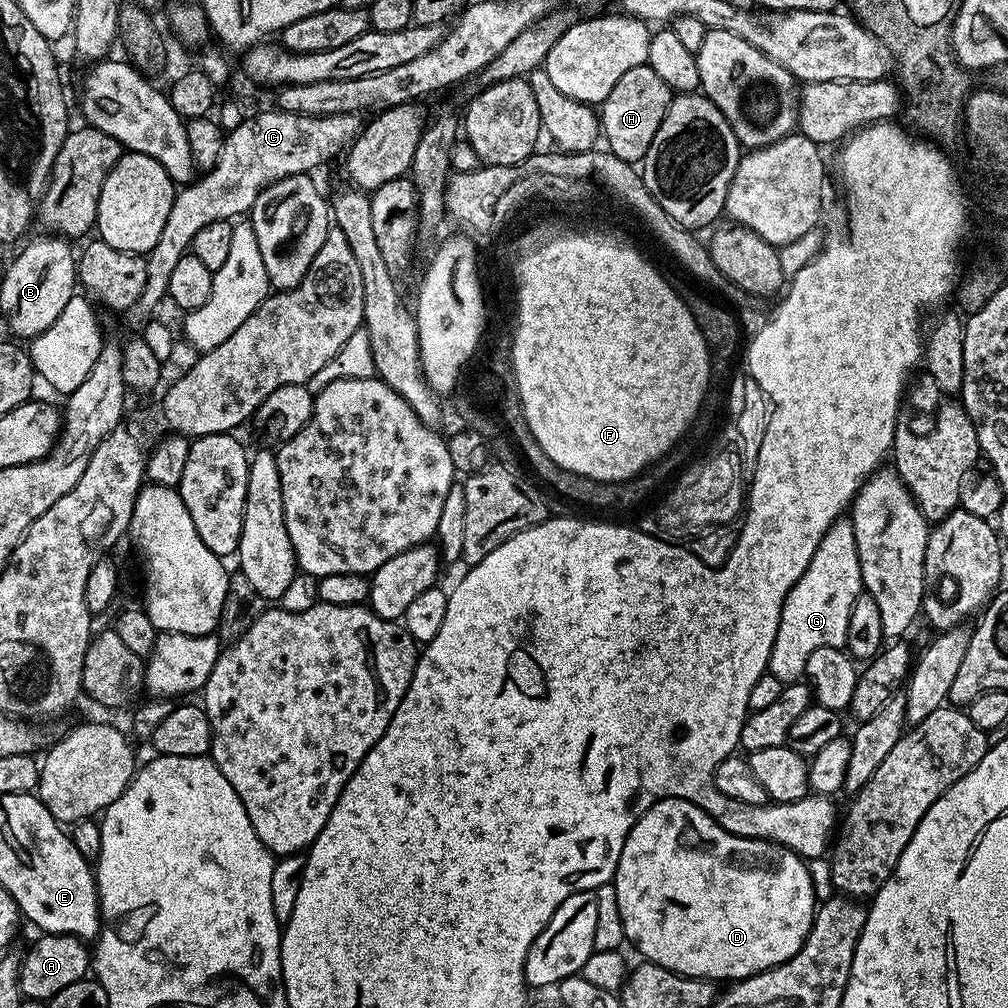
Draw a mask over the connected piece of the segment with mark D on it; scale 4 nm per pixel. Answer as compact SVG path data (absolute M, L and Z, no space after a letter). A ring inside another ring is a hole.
M673 796L667 800L657 800L646 814L642 814L636 820L635 826L630 830L626 838L626 846L622 846L622 858L618 858L618 866L614 883L618 894L618 914L622 914L622 926L624 927L624 938L629 945L633 944L641 952L643 959L650 964L657 964L666 970L676 972L679 976L693 976L699 980L711 980L721 982L739 982L747 976L757 976L759 972L770 970L774 966L786 963L806 942L806 938L812 929L812 923L816 917L818 899L816 900L816 884L812 881L812 872L804 857L797 852L780 850L776 861L769 868L747 868L744 864L735 864L728 860L728 843L730 837L728 831L706 814L694 802L679 800Z

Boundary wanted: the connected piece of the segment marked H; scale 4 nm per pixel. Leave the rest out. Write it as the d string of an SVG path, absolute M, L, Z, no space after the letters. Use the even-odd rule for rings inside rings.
M650 65L634 66L634 70L626 70L614 90L604 100L598 112L602 129L602 140L607 151L633 166L643 161L650 150L650 142L654 142L654 134L658 134L658 126L662 126L662 118L670 106L674 93Z

